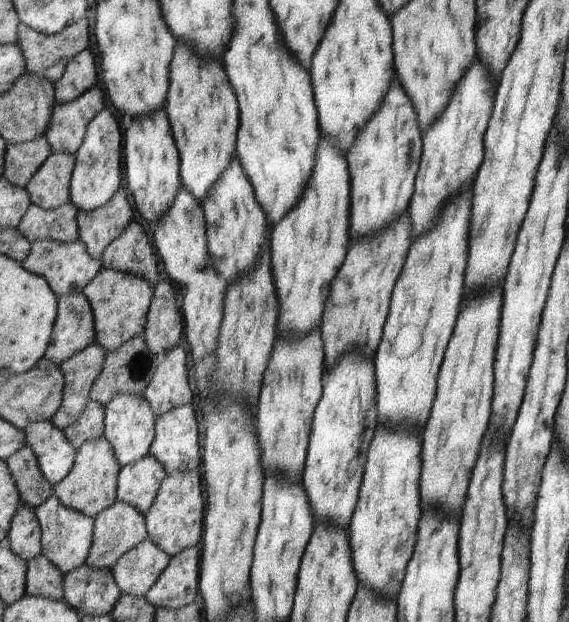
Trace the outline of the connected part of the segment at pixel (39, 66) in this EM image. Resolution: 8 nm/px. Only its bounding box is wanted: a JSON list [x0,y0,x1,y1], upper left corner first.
[18,17,91,84]

